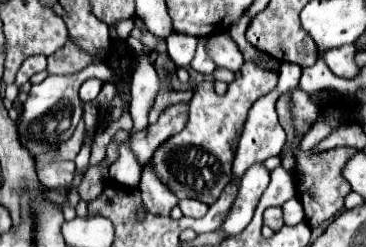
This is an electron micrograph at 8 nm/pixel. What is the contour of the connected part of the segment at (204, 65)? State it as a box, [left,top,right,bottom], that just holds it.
[190,39,216,75]

